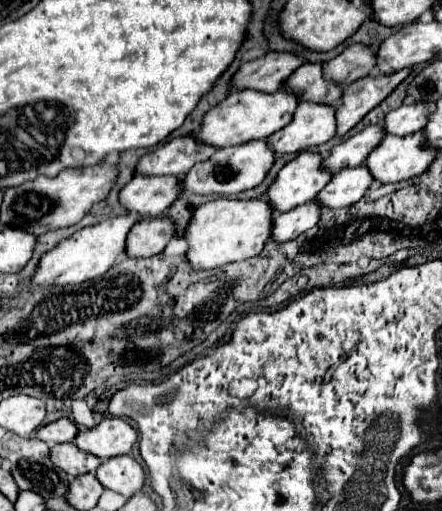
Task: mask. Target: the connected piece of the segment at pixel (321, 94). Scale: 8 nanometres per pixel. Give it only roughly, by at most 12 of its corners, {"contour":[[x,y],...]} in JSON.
{"contour":[[322,64],[300,66],[286,88],[300,100],[336,104],[342,86],[326,80]]}

